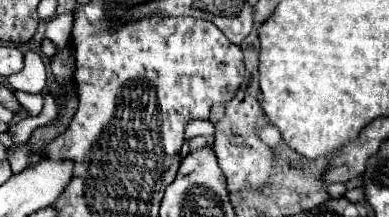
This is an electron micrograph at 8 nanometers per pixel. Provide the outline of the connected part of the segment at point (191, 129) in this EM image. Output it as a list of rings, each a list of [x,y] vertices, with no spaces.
[[[192,119],[186,125],[186,139],[192,139],[196,135],[204,135],[204,137],[214,137],[214,125],[210,123],[210,119]]]

